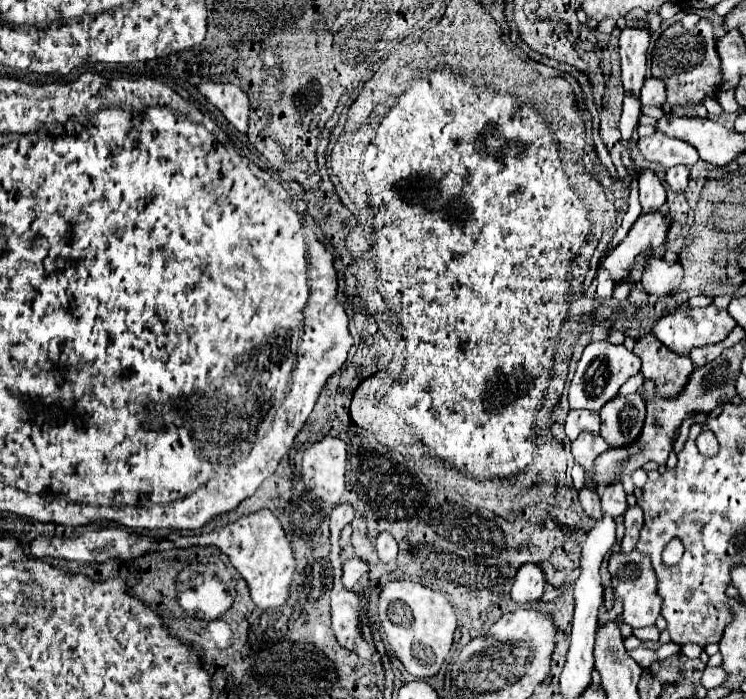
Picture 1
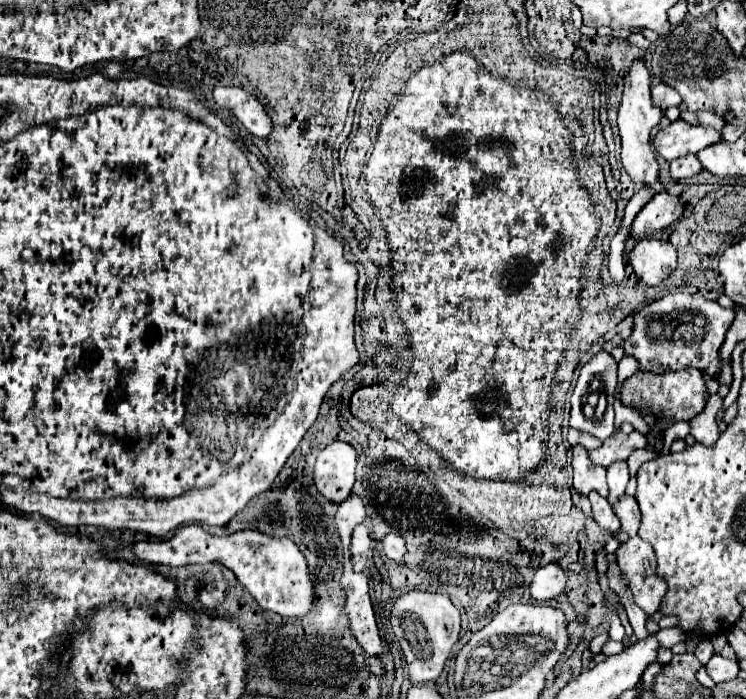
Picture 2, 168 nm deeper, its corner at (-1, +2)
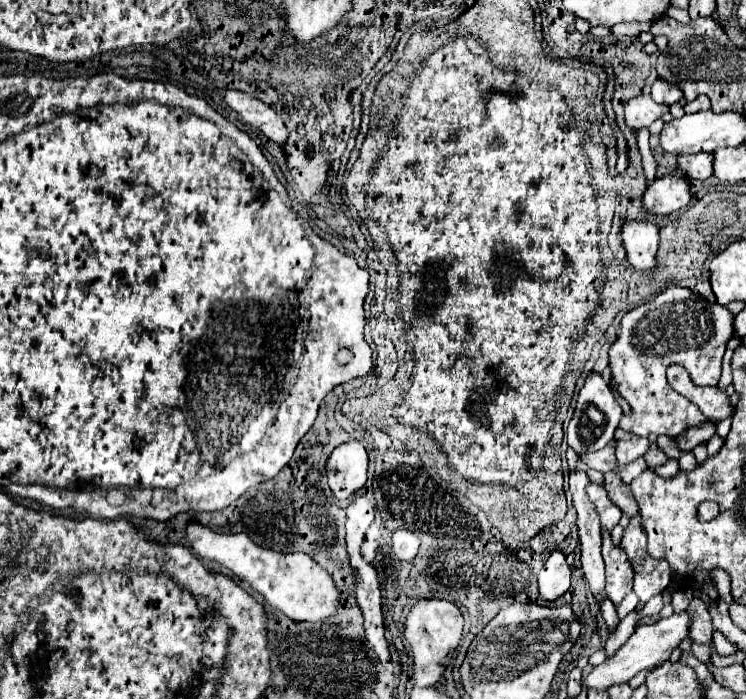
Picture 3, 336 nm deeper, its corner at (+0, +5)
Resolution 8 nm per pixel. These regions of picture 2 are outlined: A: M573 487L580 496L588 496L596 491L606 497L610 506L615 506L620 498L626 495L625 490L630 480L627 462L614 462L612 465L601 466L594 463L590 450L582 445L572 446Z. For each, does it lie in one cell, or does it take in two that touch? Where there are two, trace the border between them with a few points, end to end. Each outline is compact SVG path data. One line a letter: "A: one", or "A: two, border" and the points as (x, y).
A: two, border (606, 466), (605, 480), (608, 488), (606, 496)

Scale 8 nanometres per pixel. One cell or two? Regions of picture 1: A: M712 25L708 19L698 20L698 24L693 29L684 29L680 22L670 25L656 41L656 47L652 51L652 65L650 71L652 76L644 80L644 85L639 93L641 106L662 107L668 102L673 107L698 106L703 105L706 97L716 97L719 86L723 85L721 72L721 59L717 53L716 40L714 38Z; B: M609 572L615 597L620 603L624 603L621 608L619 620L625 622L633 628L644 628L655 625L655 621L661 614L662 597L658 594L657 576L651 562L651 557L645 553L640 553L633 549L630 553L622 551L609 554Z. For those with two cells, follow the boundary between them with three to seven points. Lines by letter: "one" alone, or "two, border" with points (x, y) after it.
A: two, border (651, 77), (657, 77), (664, 84), (667, 101)
B: one

